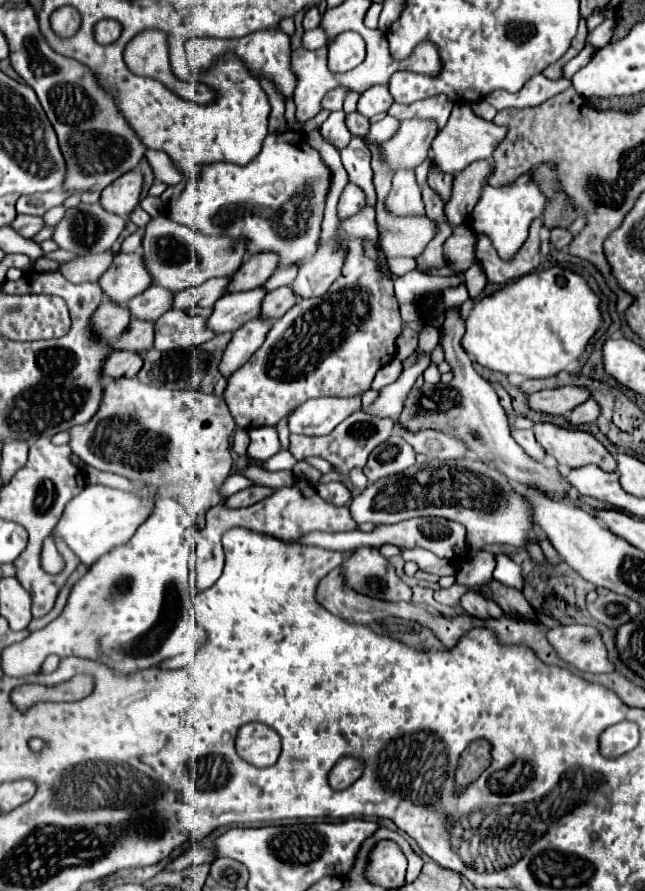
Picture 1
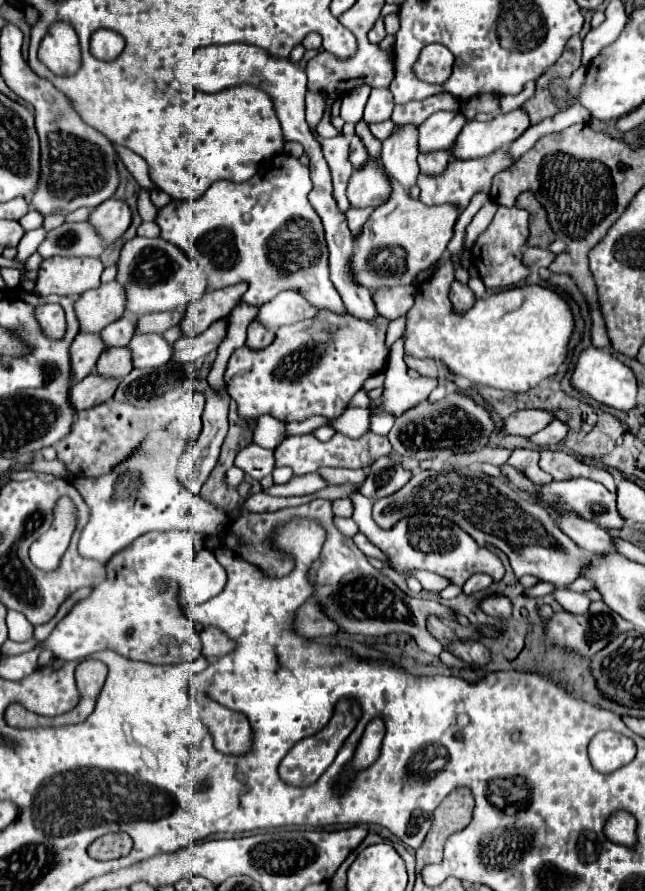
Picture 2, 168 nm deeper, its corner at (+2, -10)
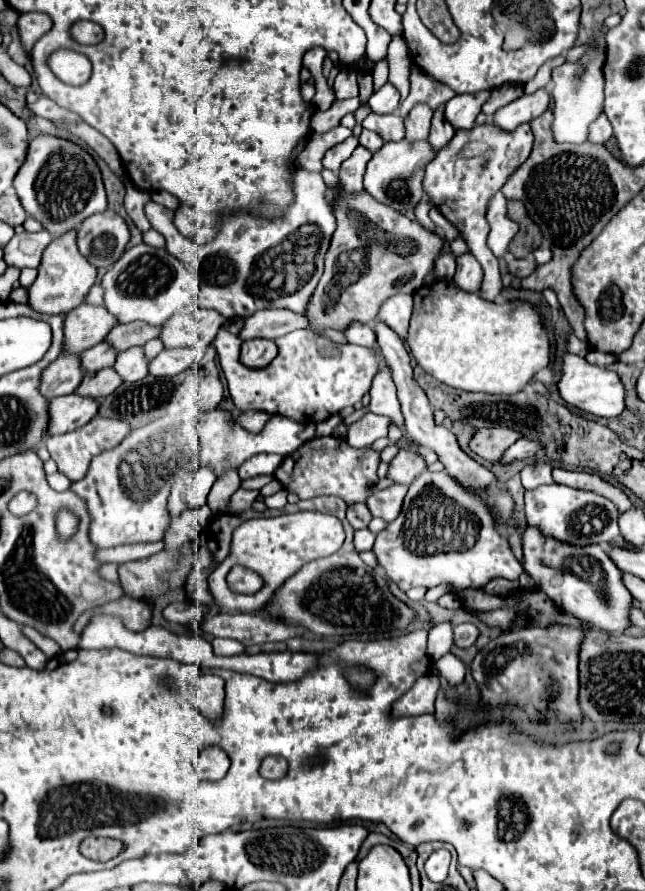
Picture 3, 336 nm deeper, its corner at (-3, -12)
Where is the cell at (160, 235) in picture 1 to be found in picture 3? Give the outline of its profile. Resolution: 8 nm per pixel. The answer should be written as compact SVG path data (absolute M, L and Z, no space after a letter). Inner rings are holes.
M139 244L123 252L123 256L101 278L105 308L121 322L145 322L149 326L161 326L169 316L181 310L189 300L199 294L197 278L165 252L165 248L153 248Z

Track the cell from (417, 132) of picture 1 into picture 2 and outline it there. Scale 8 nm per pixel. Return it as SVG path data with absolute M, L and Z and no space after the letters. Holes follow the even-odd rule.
M432 114L432 118L418 126L418 152L428 154L432 150L446 150L456 140L464 122L466 118L462 114Z

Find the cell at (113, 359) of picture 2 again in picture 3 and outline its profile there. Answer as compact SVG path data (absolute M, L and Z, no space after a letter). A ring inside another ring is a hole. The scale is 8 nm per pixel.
M105 368L101 372L95 372L93 376L85 376L81 380L81 384L77 386L75 394L79 396L91 396L93 400L105 398L111 392L115 392L115 388L121 384L121 378L117 376L117 372L113 372L113 368Z

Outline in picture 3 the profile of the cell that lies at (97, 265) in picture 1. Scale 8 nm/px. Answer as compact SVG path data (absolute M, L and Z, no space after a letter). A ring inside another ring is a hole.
M75 230L67 232L65 236L55 238L43 252L41 264L37 266L37 280L27 288L27 304L39 314L67 314L69 310L77 308L83 296L95 282L97 268L89 266L89 262L77 252L75 246Z

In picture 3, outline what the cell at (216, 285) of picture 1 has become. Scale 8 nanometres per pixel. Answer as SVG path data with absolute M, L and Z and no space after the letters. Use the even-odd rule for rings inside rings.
M117 324L113 332L105 336L105 342L121 352L133 346L143 346L145 342L157 338L159 330L161 328L149 328L149 324Z

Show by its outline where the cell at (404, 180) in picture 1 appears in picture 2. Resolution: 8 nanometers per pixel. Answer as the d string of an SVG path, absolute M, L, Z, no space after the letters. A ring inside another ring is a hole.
M402 126L396 136L390 136L382 144L384 168L404 186L406 194L410 196L410 188L416 184L420 174L416 166L416 126Z

